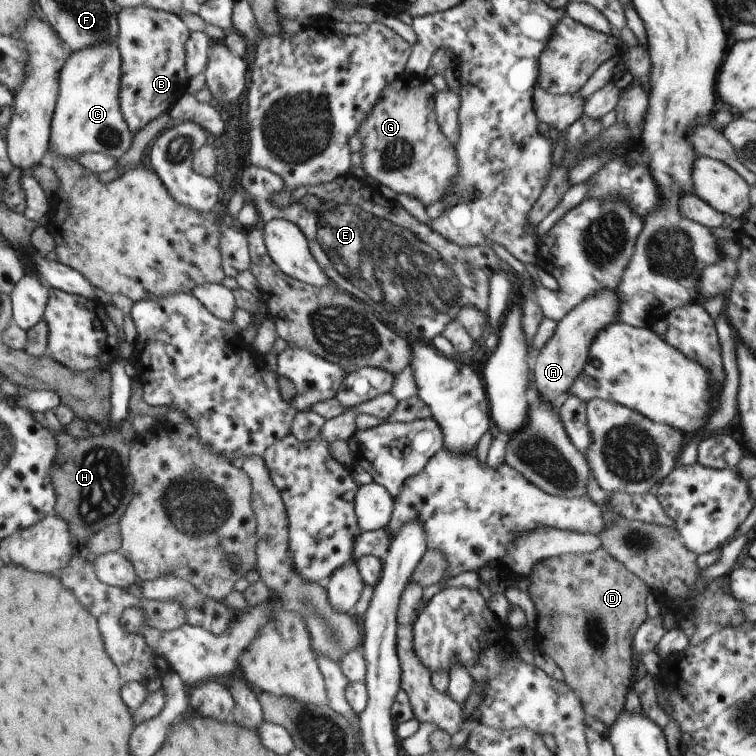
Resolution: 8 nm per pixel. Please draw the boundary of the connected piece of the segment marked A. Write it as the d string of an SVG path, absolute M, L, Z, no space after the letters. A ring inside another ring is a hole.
M600 290L598 294L586 298L580 302L572 312L568 312L557 327L554 336L543 346L531 361L531 382L537 396L542 400L553 402L562 394L569 394L572 384L580 376L584 365L588 362L588 350L594 338L600 330L618 321L618 310L620 310L620 298L612 290Z

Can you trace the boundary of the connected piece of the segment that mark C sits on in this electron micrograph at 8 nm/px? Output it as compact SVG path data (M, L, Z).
M117 40L110 42L98 41L94 46L86 46L82 50L72 52L60 70L60 96L56 107L54 122L52 123L52 148L54 155L75 160L78 156L92 152L106 155L119 160L130 148L133 135L120 112L120 92L122 60Z

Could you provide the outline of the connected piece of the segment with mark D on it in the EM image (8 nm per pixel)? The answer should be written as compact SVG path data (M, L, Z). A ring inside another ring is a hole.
M602 547L589 553L566 553L547 558L536 563L527 578L530 580L528 594L538 612L533 632L536 649L559 665L565 683L582 702L583 711L600 720L606 728L612 726L625 711L626 695L631 687L632 640L640 625L648 619L646 598L651 592L647 584Z

